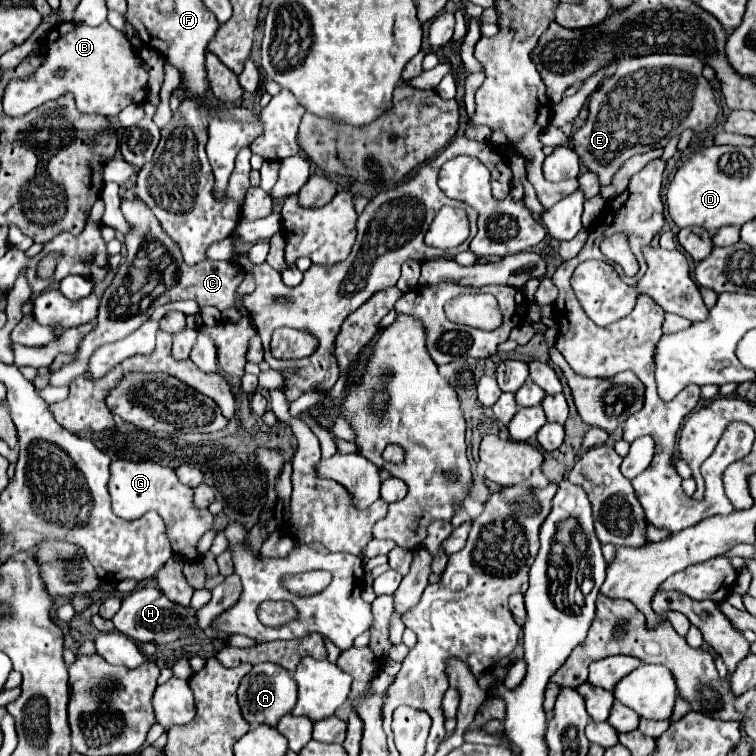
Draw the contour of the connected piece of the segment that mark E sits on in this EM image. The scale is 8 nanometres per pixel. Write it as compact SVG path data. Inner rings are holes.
M647 54L639 58L627 58L617 64L617 72L607 78L589 98L589 118L575 132L571 144L583 166L589 172L599 176L599 186L611 184L615 172L623 166L623 162L635 154L643 154L655 148L665 148L667 142L691 128L695 134L705 132L711 124L717 122L719 106L715 102L715 92L707 78L701 74L703 62L695 56L681 54Z

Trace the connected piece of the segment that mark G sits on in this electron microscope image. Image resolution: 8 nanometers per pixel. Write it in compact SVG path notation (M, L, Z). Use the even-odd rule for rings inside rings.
M115 460L111 462L111 478L109 478L109 494L111 494L111 508L123 520L137 520L149 510L157 510L159 516L165 520L167 536L173 544L173 552L183 558L197 558L195 544L197 540L211 528L213 516L209 510L195 510L191 506L193 490L183 486L173 468L159 466L155 462L129 462L129 460Z

